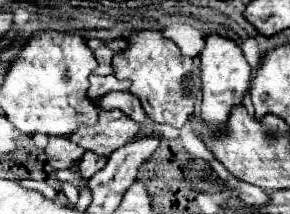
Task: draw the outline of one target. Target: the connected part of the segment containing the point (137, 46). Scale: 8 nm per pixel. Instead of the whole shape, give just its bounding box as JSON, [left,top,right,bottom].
[113,31,201,129]

